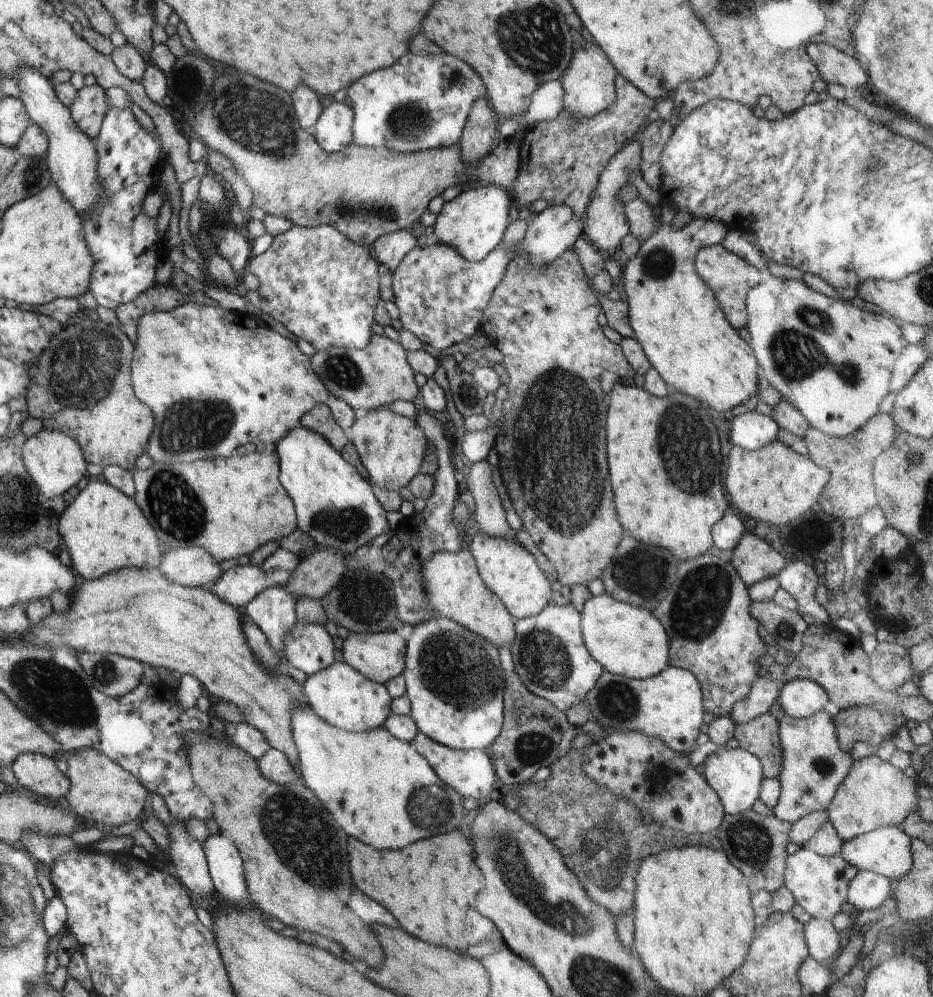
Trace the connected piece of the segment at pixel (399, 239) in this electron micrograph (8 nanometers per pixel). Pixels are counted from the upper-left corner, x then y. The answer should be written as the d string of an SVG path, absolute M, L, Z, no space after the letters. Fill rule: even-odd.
M400 229L393 233L380 236L373 245L373 251L385 264L393 271L402 261L404 256L408 254L416 244L417 232L411 229Z

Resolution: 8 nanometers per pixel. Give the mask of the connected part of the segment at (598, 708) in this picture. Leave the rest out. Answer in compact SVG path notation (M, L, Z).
M670 664L647 679L633 679L603 671L594 688L585 696L592 714L602 728L638 731L661 740L674 752L689 755L697 746L704 701L696 677L688 670Z

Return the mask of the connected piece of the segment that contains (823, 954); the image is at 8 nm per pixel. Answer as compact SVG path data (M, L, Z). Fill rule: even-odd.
M810 919L805 924L805 941L809 956L816 962L832 963L839 954L839 932L829 920Z

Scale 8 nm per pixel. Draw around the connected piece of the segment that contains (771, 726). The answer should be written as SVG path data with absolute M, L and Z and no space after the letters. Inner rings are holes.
M770 712L747 723L735 722L734 737L739 747L760 760L764 779L778 779L783 767L779 722Z

